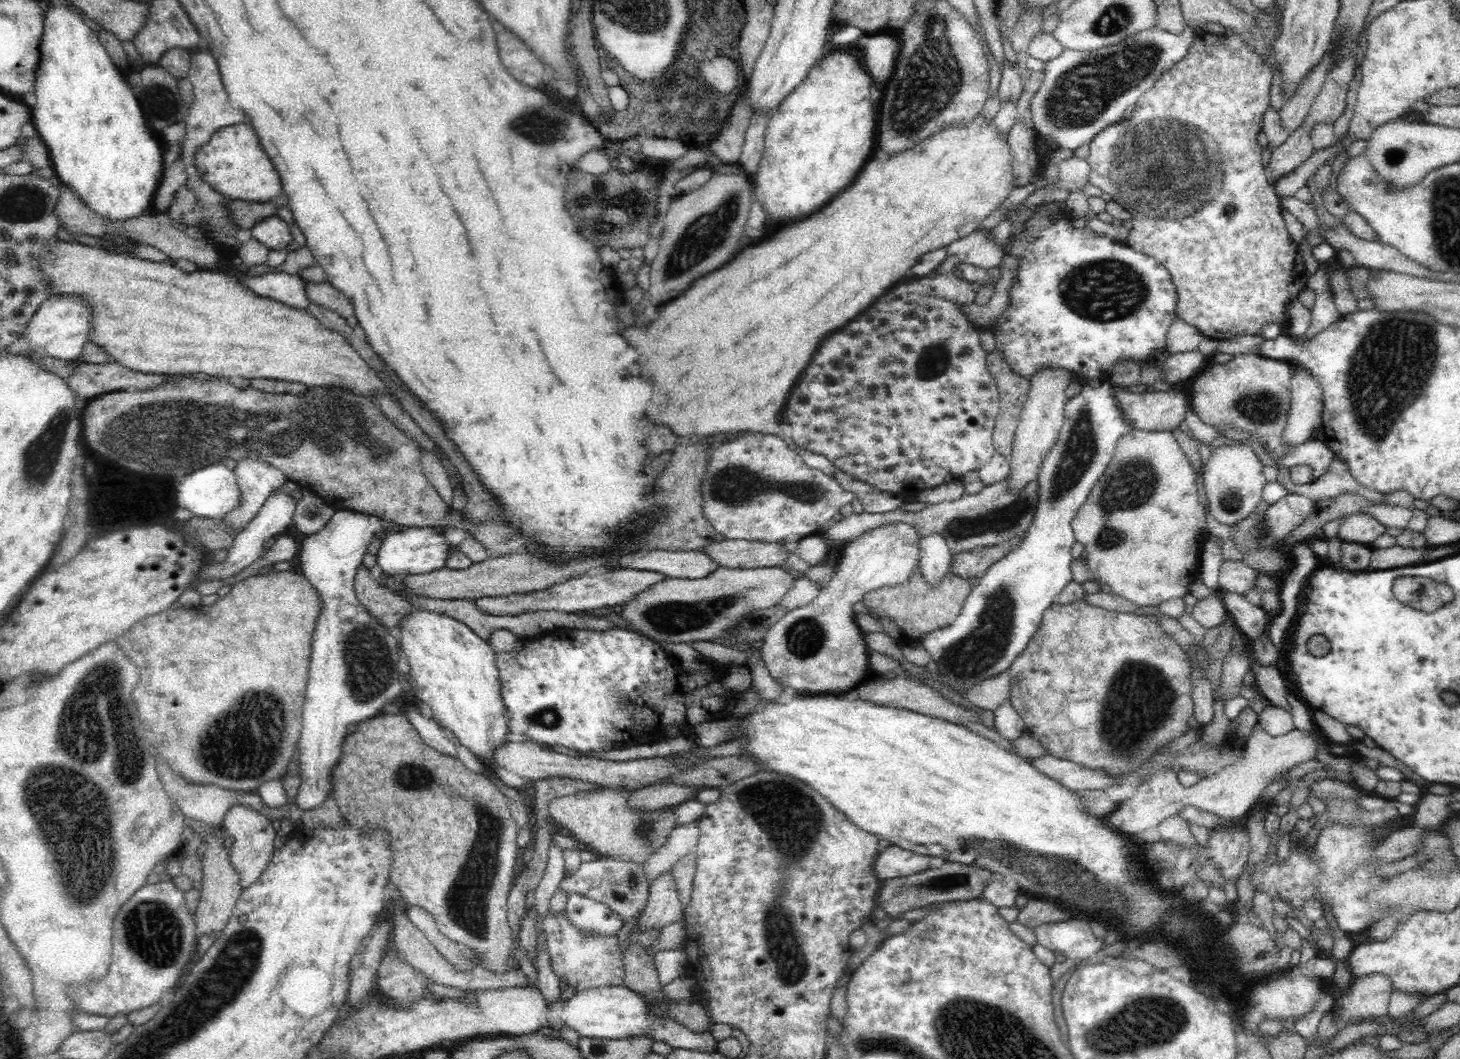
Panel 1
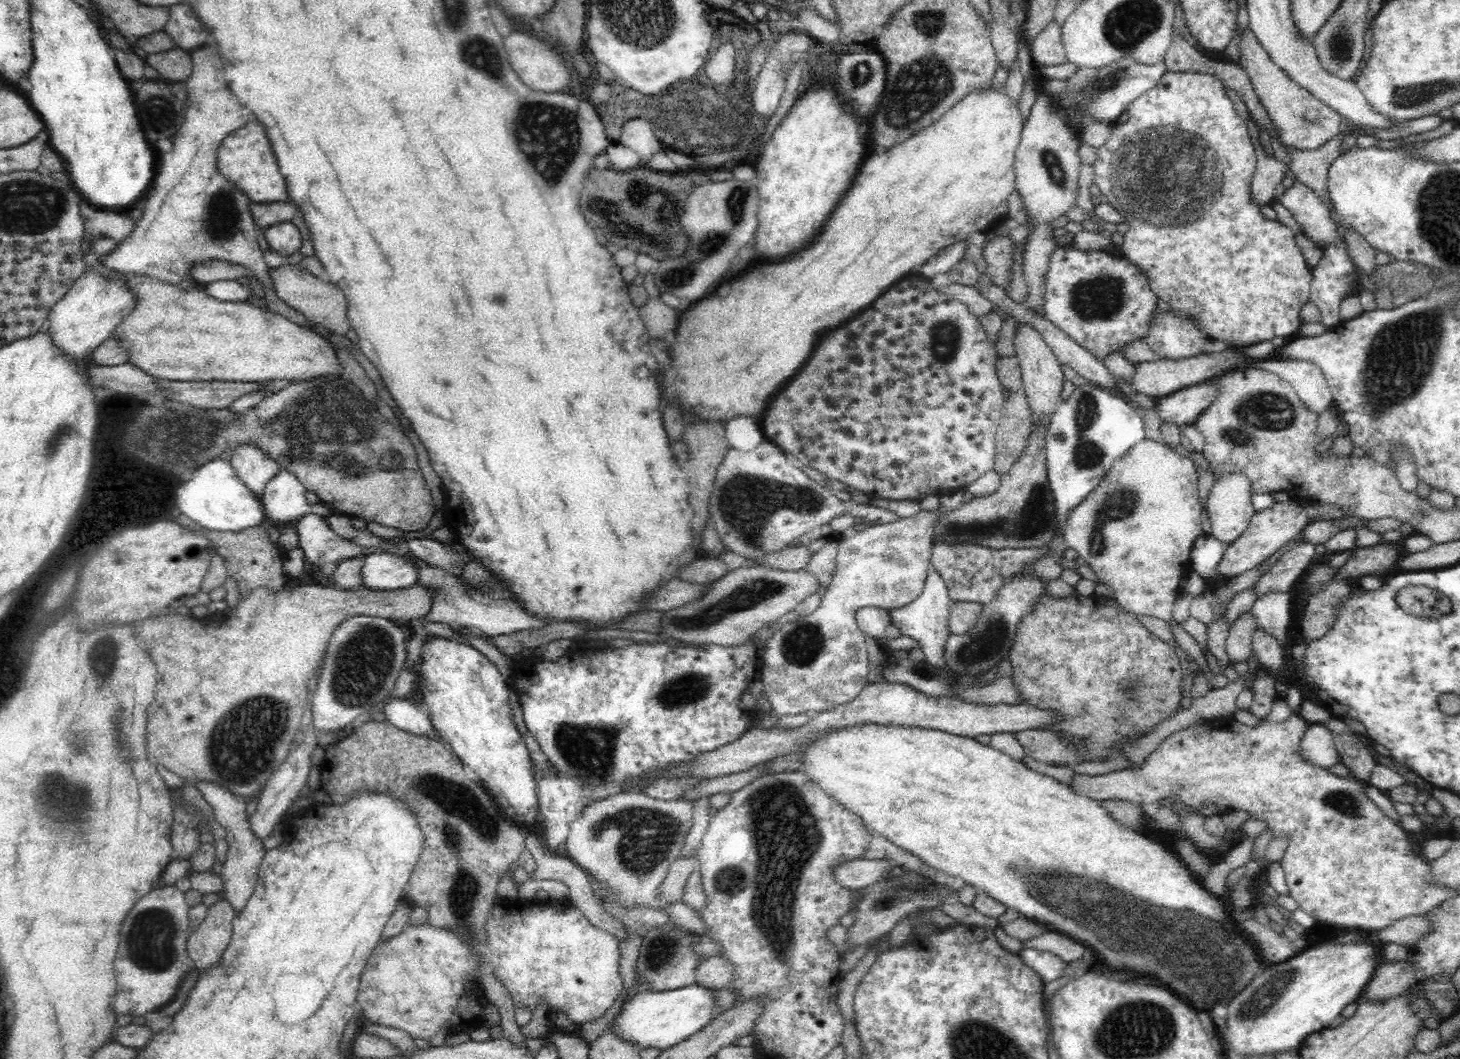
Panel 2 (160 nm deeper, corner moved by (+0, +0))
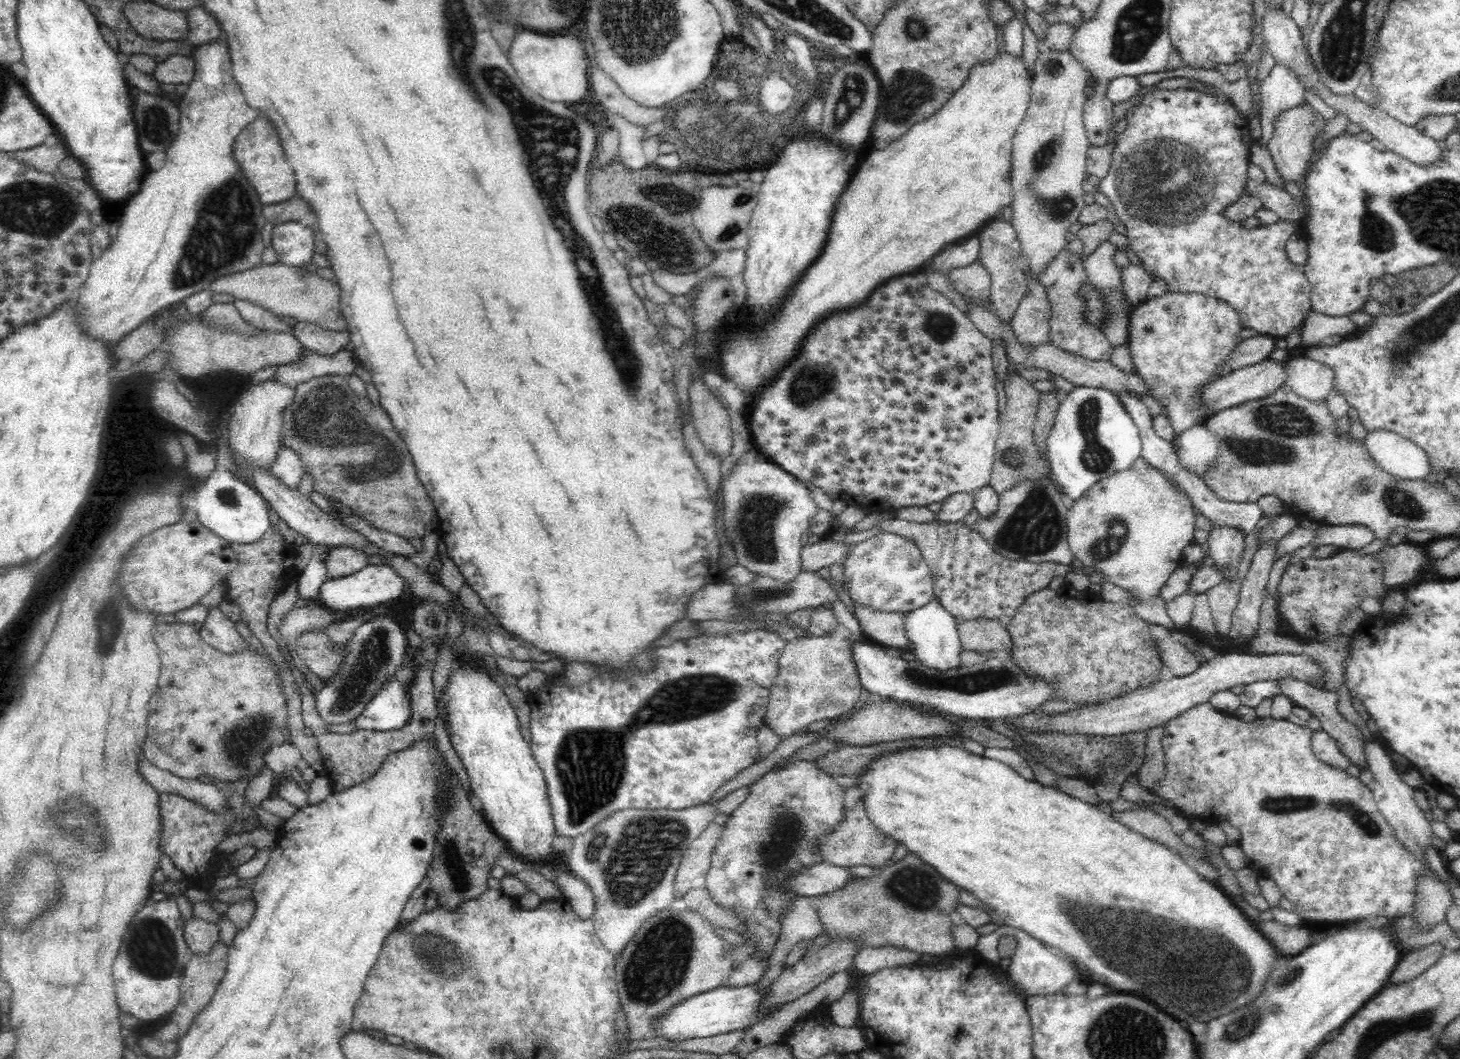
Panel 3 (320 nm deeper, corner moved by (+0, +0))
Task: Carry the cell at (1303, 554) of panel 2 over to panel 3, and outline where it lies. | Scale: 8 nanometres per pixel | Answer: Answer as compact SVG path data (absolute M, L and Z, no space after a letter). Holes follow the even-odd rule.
M1362 524L1356 525L1321 525L1315 530L1310 544L1293 552L1292 563L1309 558L1312 550L1319 546L1334 546L1340 550L1359 550L1368 546L1377 536L1373 530Z

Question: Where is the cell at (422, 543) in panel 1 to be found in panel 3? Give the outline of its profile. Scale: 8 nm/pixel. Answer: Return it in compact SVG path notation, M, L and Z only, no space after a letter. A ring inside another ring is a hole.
M366 566L363 570L342 578L326 578L320 586L318 597L320 605L332 611L365 610L373 606L380 606L390 600L398 598L404 591L402 577L397 575L389 566Z

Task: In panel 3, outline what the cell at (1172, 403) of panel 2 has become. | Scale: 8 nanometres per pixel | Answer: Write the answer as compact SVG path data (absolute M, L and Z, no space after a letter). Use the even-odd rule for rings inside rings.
M1266 360L1252 366L1239 368L1223 377L1218 377L1213 383L1205 386L1205 389L1201 392L1201 398L1207 406L1207 412L1215 415L1217 411L1228 407L1262 397L1269 397L1280 387L1286 385L1286 379L1287 365L1285 361Z

